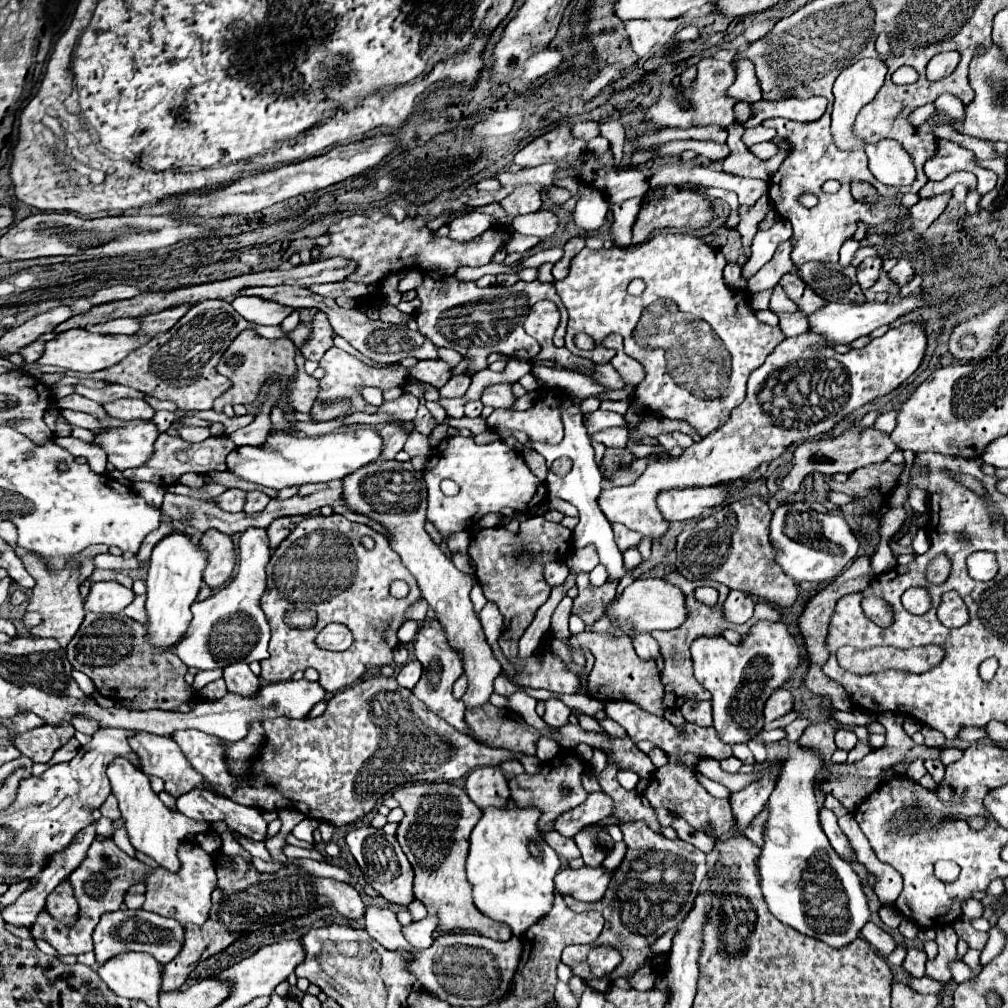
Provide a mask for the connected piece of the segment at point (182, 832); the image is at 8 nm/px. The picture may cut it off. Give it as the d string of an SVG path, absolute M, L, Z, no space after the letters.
M115 758L107 770L107 776L111 780L115 798L119 800L119 810L121 816L125 818L131 844L143 854L155 858L163 868L175 872L179 868L179 860L177 860L179 842L183 842L191 830L203 830L203 828L197 826L197 822L187 818L185 814L179 814L179 810L165 806L159 794L153 792L149 776L139 766L131 766L127 758Z

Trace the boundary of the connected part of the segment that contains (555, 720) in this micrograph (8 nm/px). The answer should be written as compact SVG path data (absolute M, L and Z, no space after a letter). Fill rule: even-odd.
M551 698L551 700L547 700L547 704L545 704L543 720L545 720L547 724L551 724L551 726L561 728L561 726L567 724L569 714L571 714L571 710L569 710L569 706L567 706L563 700L559 700L559 698Z

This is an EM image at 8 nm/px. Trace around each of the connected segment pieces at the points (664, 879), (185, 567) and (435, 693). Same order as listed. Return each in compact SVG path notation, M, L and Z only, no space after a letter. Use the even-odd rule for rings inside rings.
M645 820L625 822L621 826L621 832L623 832L623 842L627 844L627 852L625 852L623 862L613 870L603 898L599 902L573 902L571 896L565 896L565 902L573 912L599 910L605 916L605 928L599 934L599 938L595 940L595 946L607 944L607 946L619 950L619 954L623 956L623 962L617 966L615 972L611 972L603 978L595 978L591 974L589 966L585 964L585 956L595 946L567 946L563 950L561 960L571 966L575 976L583 978L585 984L589 984L591 988L595 988L599 992L605 992L615 976L629 974L643 964L649 964L657 972L663 974L663 970L665 970L663 962L667 958L661 954L653 954L649 950L649 944L653 944L667 930L679 926L683 916L691 910L693 898L699 892L708 873L708 870L704 870L700 866L696 868L695 872L685 872L685 870L677 868L677 856L669 854L669 858L667 858L665 852L655 852L657 848L663 850L663 843L665 844L668 840L651 830L645 824Z
M175 528L175 532L163 536L147 560L147 614L149 614L149 638L153 646L171 648L181 634L187 630L191 620L191 604L195 602L203 586L203 570L207 566L209 552L203 548L197 534L191 534L187 528Z
M429 620L427 624L423 624L417 632L417 650L419 654L415 654L415 658L423 664L423 676L417 682L417 686L413 688L413 694L423 700L437 716L445 718L449 724L453 724L457 730L467 732L467 724L463 720L465 714L465 704L461 700L455 700L451 694L453 682L463 674L463 664L459 662L459 654L455 654L455 650L451 650L451 646L447 646L447 638L443 634L443 624L439 624L437 620Z

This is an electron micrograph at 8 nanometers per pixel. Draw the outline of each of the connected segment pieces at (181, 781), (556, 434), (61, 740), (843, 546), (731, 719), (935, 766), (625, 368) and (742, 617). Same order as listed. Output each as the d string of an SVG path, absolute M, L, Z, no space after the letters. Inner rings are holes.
M133 732L131 748L139 754L147 774L165 780L165 790L175 798L189 792L193 786L207 786L207 780L183 758L177 742L171 736L151 732Z
M539 396L539 400L535 400L535 404L523 412L493 410L493 414L487 418L487 426L499 432L523 432L541 444L557 444L564 438L561 406L543 404L543 396Z
M43 724L33 730L27 730L25 734L15 736L15 744L21 754L27 754L33 762L47 762L57 748L61 748L69 738L73 738L73 732L67 728L69 724Z
M781 502L769 522L769 542L775 562L779 562L789 578L801 584L835 580L857 556L861 538L851 530L841 514L815 512L809 506L803 508L803 502Z
M759 620L755 622L749 632L741 638L739 644L731 644L723 636L701 636L691 644L693 654L693 668L695 678L703 688L711 692L711 704L713 704L713 726L719 732L721 740L727 744L735 742L749 742L755 738L755 734L763 728L763 708L767 698L781 688L801 666L801 646L797 642L797 636L789 630L785 622L769 622Z
M925 760L925 768L927 772L933 776L935 782L939 782L943 778L943 772L945 772L945 766L941 760Z
M617 352L615 358L611 360L611 364L621 372L621 376L625 378L627 384L631 386L637 386L639 382L643 382L643 374L645 374L645 368L641 362L637 362L635 358L623 354L623 352Z
M731 590L723 610L731 622L743 624L753 616L753 598L751 594L743 594L743 590Z

